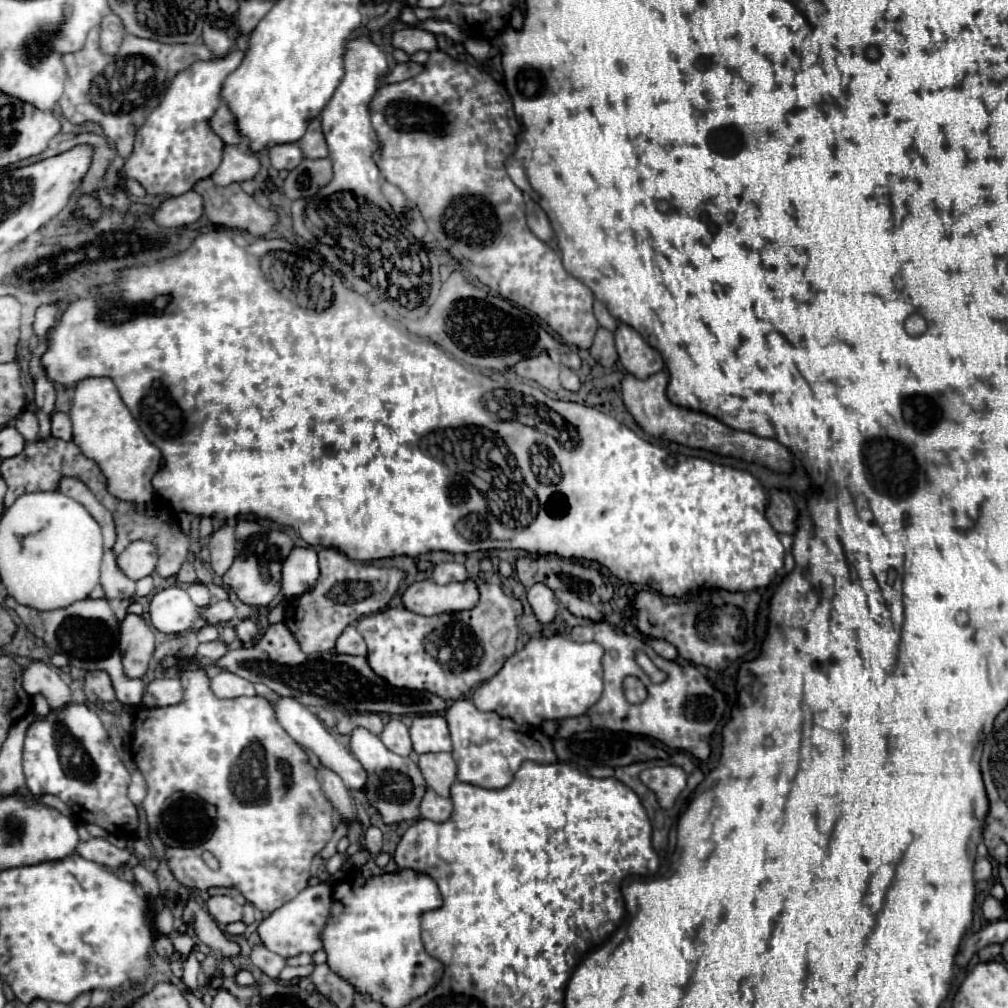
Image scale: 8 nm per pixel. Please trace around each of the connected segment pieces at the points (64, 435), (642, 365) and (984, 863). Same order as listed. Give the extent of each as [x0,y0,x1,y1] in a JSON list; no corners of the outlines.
[[51,412,73,440],[615,324,665,378],[975,858,993,880]]

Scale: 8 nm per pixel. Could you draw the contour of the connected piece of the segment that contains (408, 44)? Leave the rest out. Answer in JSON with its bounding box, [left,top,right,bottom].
[393,28,438,54]

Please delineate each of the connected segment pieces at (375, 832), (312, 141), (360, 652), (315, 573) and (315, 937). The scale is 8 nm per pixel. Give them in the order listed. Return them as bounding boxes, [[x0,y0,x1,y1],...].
[[365,826,383,854],[297,118,327,158],[335,626,367,656],[281,548,319,600],[257,884,331,958]]

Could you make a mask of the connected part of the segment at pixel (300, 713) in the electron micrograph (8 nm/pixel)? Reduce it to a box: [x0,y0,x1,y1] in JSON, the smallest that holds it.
[271,696,367,790]

